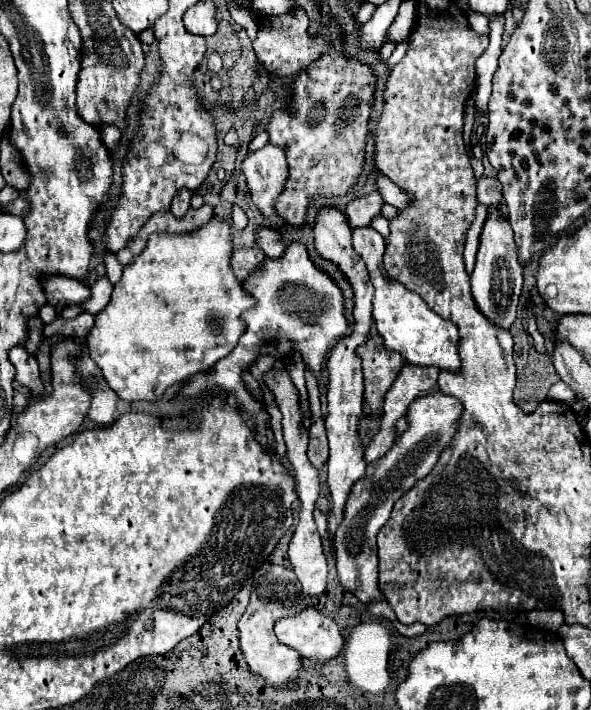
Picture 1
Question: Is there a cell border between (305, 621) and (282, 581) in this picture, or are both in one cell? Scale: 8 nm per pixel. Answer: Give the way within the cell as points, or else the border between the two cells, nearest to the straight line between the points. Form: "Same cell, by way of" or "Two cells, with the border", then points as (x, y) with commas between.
Two cells, with the border (302, 659), (293, 648), (282, 644), (278, 640), (274, 632), (274, 626), (280, 618), (298, 615), (300, 612), (303, 612), (310, 603)

